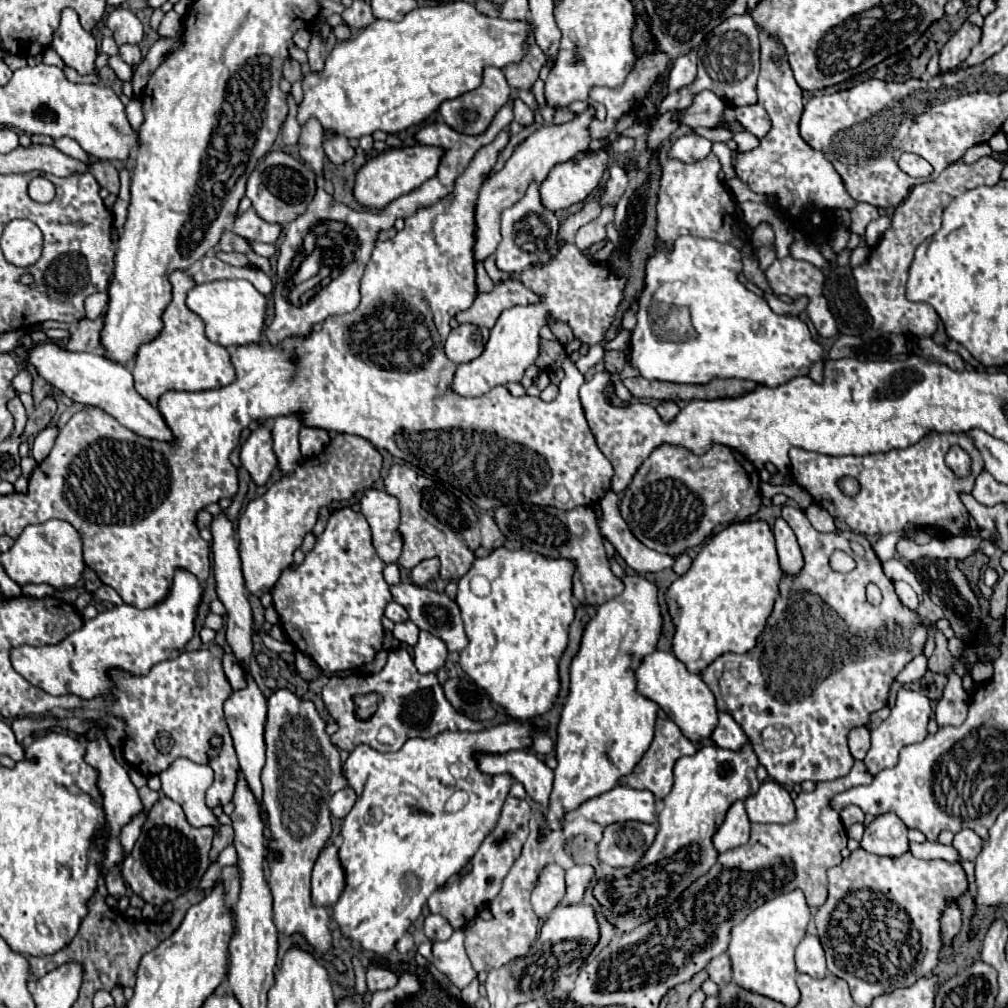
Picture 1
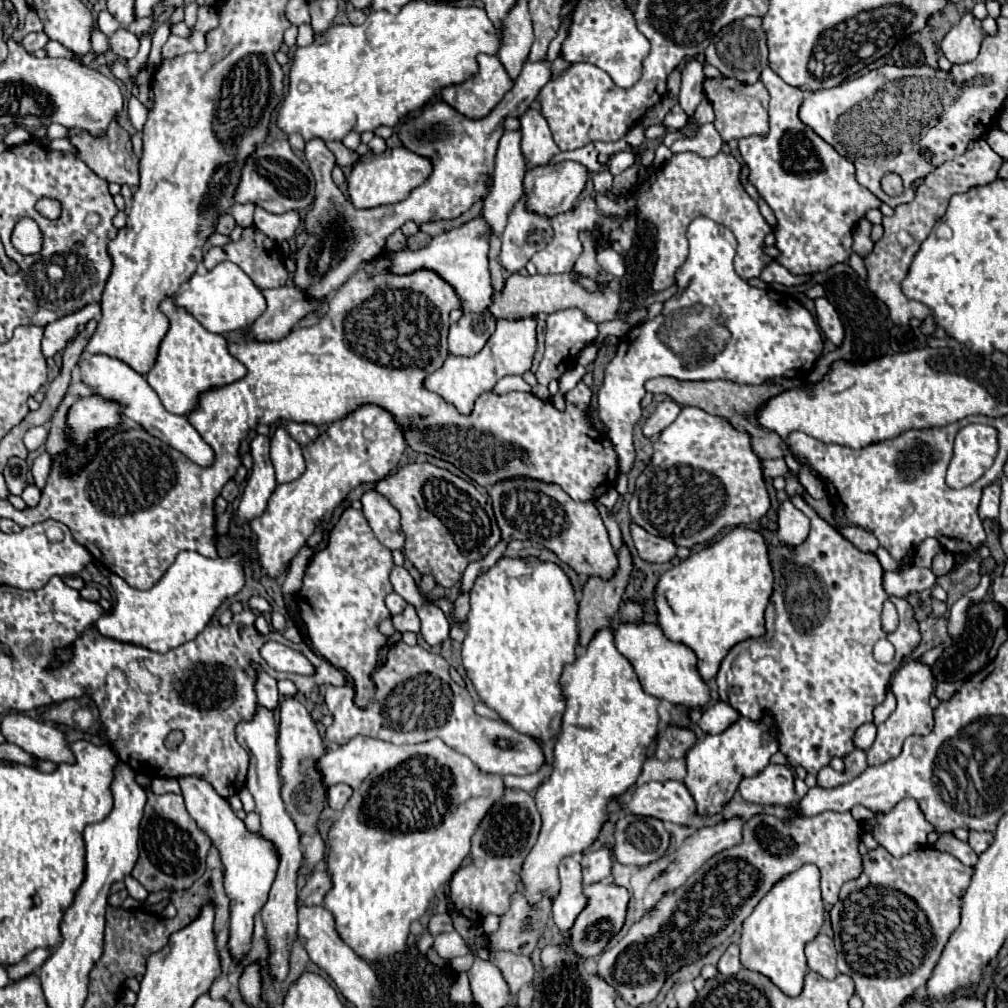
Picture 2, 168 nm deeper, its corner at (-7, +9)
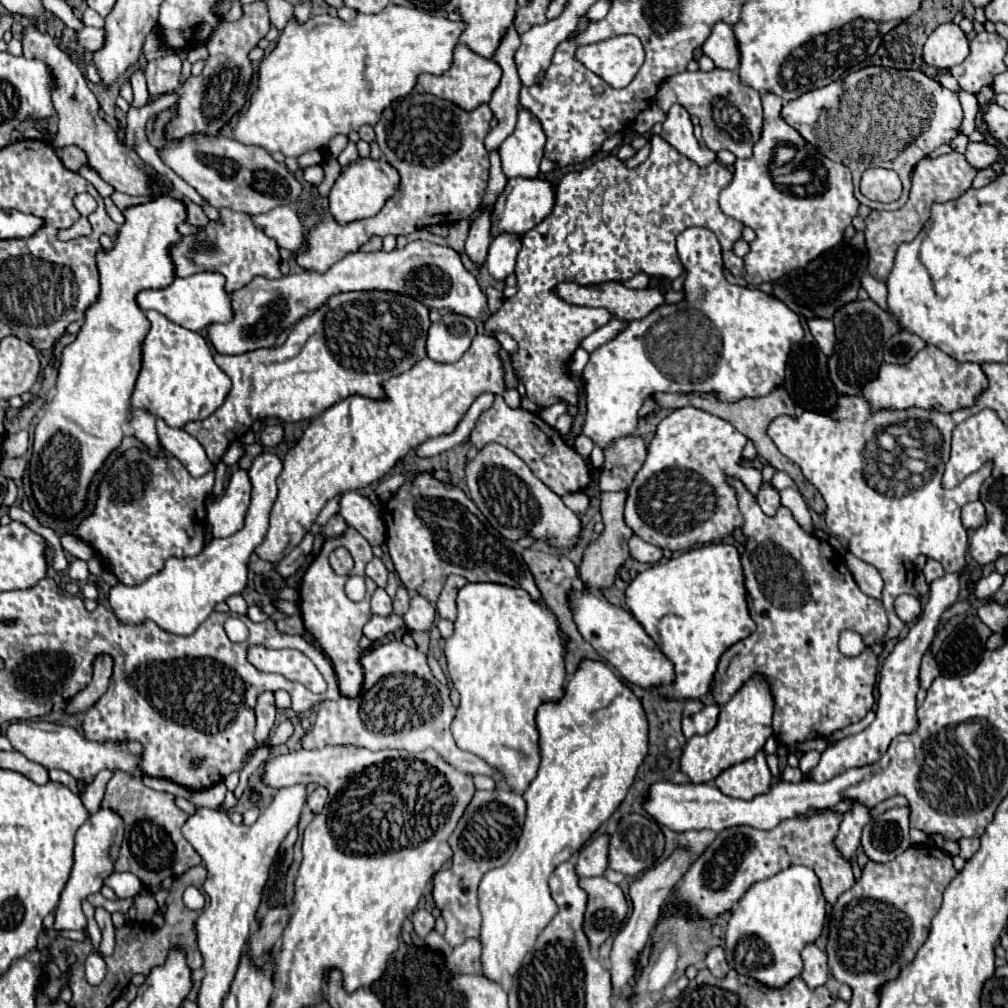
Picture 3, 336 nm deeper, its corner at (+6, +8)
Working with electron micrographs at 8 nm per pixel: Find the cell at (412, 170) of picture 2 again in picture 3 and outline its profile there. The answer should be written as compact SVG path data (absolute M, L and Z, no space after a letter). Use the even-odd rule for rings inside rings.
M357 159L343 167L341 175L337 177L335 185L329 191L329 213L339 221L339 223L349 223L365 217L377 215L381 207L397 193L397 183L401 177L397 175L397 169L385 159Z

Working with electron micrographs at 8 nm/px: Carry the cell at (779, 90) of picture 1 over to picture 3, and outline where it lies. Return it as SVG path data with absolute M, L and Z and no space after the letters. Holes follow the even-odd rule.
M761 95L761 103L763 103L763 129L761 129L761 139L753 145L753 155L749 159L737 159L735 161L735 171L733 171L733 181L721 191L721 199L719 199L719 205L723 209L725 215L729 217L735 217L739 221L743 221L745 225L749 225L755 233L757 233L757 239L751 243L751 251L749 255L743 257L745 261L745 269L747 269L747 275L745 275L745 281L749 285L761 285L761 283L767 283L767 281L777 281L781 275L787 275L789 271L795 271L795 269L801 269L805 267L809 261L817 259L817 255L825 253L829 247L835 247L841 239L843 239L843 231L851 225L851 219L857 215L857 209L859 209L859 203L853 195L853 183L851 183L851 175L849 175L849 169L843 165L843 163L835 163L831 159L825 159L823 155L819 155L815 151L815 147L811 147L809 143L805 143L805 139L791 127L787 125L783 119L781 119L781 107L783 107L783 99L779 95ZM779 145L795 145L795 147L803 147L809 151L811 157L819 159L827 171L827 179L825 179L825 185L823 185L823 193L821 195L805 195L805 197L799 197L799 195L793 195L793 193L785 193L781 191L773 179L771 179L771 173L769 173L769 163L773 159L773 151L775 147Z

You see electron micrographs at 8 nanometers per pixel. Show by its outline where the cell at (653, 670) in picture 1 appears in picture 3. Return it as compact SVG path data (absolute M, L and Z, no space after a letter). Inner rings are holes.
M583 591L571 593L571 609L573 609L573 619L583 639L589 641L597 649L597 653L623 679L643 689L657 689L657 687L673 683L675 679L673 663L669 663L669 659L661 655L661 649L657 647L657 643L645 633L641 623L637 623L637 619L633 619L629 611L611 605L605 597L583 593Z

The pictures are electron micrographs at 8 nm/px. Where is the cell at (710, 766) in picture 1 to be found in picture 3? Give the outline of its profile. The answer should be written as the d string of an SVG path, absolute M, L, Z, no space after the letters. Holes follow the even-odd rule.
M755 675L751 677L737 693L735 697L721 707L719 721L715 729L703 737L691 737L683 749L679 769L689 777L691 783L707 783L717 779L725 767L731 767L733 763L743 763L745 759L751 759L757 751L763 749L765 741L773 735L771 729L771 715L773 715L773 697L769 691L769 685L763 677Z

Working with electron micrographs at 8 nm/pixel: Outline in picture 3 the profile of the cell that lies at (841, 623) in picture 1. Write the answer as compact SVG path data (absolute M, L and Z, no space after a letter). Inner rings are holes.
M731 481L731 485L737 489L737 499L739 499L739 509L741 509L741 513L743 513L743 519L745 519L745 523L743 523L743 533L745 533L745 537L747 537L747 543L745 543L745 553L743 553L743 557L741 557L741 561L743 561L743 571L745 571L745 587L747 587L747 603L749 603L749 613L751 618L757 624L757 629L749 635L749 637L743 639L743 641L739 641L739 643L735 643L733 647L729 647L723 655L721 655L721 659L719 659L719 665L717 665L717 675L715 675L715 681L717 681L717 685L713 687L715 691L711 691L713 693L713 699L719 703L719 705L725 705L743 685L745 685L745 681L747 679L751 679L755 673L757 675L763 675L767 681L769 681L769 687L771 687L771 695L773 695L773 699L775 699L775 713L773 713L773 731L775 731L775 739L779 741L779 745L783 745L783 747L787 747L789 749L789 753L795 753L797 755L797 759L801 759L801 751L797 751L795 749L795 745L799 745L799 743L805 743L805 741L809 741L809 739L817 739L817 737L829 737L831 733L835 733L835 731L839 731L839 729L843 729L843 727L847 727L847 725L851 725L851 723L857 723L857 721L861 721L863 717L865 717L865 713L873 707L873 703L875 703L875 697L873 697L873 687L875 687L875 679L877 679L877 665L879 665L879 657L875 655L875 651L871 649L871 645L875 645L875 643L881 643L883 639L885 639L885 633L887 633L887 629L889 629L889 621L887 621L887 613L885 613L885 607L883 607L883 603L879 601L879 599L873 599L873 597L867 597L861 589L859 589L859 585L857 585L857 581L855 581L855 577L853 577L853 573L849 571L849 567L847 567L847 563L845 563L845 559L843 559L843 555L837 551L837 549L833 549L827 541L823 543L823 541L819 541L815 535L811 535L811 533L807 533L797 521L795 521L795 517L791 515L791 511L787 509L787 507L779 507L779 511L777 511L777 515L775 517L767 517L763 511L761 511L761 507L757 505L757 501L753 499L753 495L739 483L739 481ZM845 629L851 629L851 631L855 631L855 633L859 633L861 637L863 637L863 643L865 643L865 649L863 649L863 653L861 655L857 655L857 657L845 657L841 651L839 651L839 645L837 645L837 641L839 641L839 635L841 635L841 631L845 631Z

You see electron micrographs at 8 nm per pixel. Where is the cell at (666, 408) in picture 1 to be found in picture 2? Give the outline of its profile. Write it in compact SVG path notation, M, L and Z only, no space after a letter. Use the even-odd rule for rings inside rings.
M666 400L666 402L658 404L658 408L654 410L654 414L646 420L646 424L642 428L644 436L646 438L658 436L666 426L670 426L676 420L678 412L680 412L680 406L676 402L672 402L672 400Z

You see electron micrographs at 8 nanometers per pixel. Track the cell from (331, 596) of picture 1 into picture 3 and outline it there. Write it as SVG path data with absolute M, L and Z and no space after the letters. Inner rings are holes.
M347 527L347 531L339 537L331 537L323 543L317 559L309 565L309 569L303 573L301 577L301 585L299 585L299 609L301 609L301 617L305 623L305 629L313 635L313 639L319 643L319 647L323 649L323 653L331 659L333 669L337 673L337 683L339 683L339 691L345 697L357 697L361 693L361 683L363 683L363 667L361 667L361 647L359 647L359 639L363 637L363 627L365 623L373 617L371 609L369 609L369 597L373 595L373 591L377 589L375 581L371 581L367 577L367 597L359 603L351 601L345 595L345 577L339 577L333 573L327 557L333 549L337 547L345 547L353 561L355 567L349 575L361 575L365 577L365 563L369 563L369 559L373 559L373 551L371 545L357 533L353 531L353 527Z

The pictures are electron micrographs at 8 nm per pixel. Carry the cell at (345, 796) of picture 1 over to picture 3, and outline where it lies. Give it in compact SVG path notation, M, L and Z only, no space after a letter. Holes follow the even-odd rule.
M317 787L317 789L307 797L307 805L311 807L311 811L313 811L315 815L323 811L325 803L327 803L327 791L325 791L325 787Z

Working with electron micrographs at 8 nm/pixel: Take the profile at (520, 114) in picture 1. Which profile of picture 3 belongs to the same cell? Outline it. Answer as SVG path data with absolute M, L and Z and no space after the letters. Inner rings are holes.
M521 109L515 131L499 147L505 177L537 177L543 159L545 133L537 117Z

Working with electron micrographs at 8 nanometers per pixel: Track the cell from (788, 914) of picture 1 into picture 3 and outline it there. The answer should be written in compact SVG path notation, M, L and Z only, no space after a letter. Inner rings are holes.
M803 865L787 867L769 879L753 883L753 887L743 895L743 899L733 909L727 925L727 945L725 945L727 963L739 975L751 977L767 987L785 987L785 983L789 983L793 977L801 973L803 961L799 953L807 943L813 943L821 935L823 923L825 923L825 899L821 895L815 871Z

